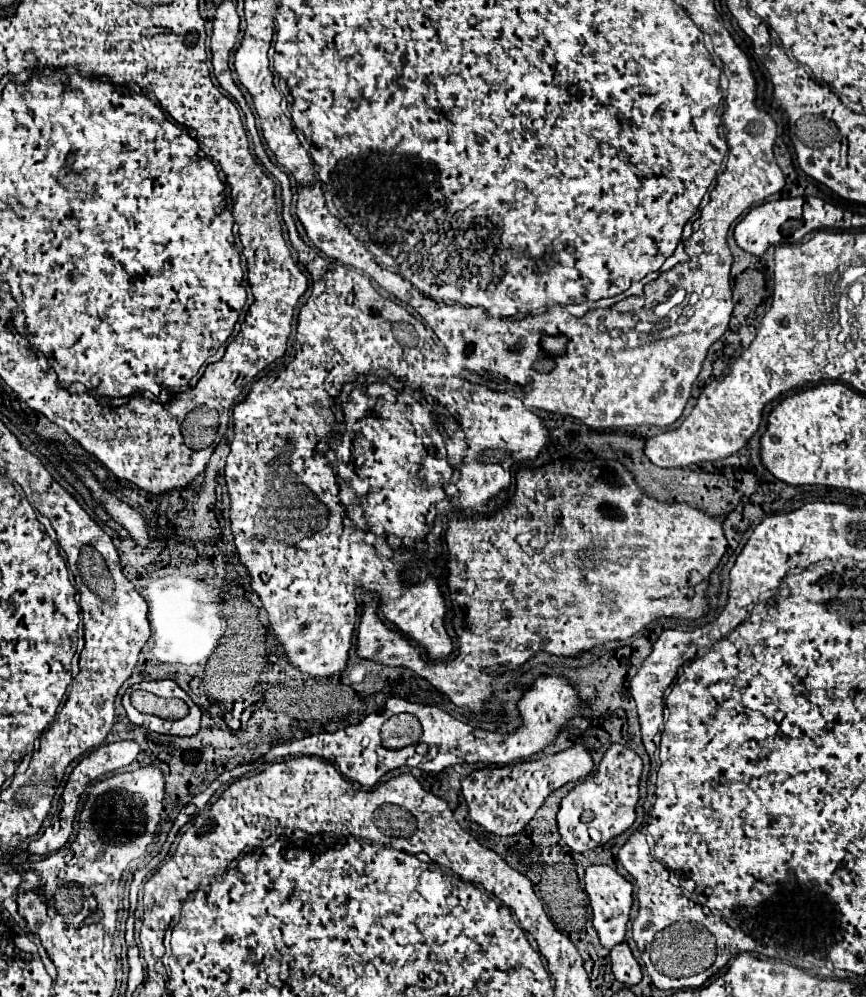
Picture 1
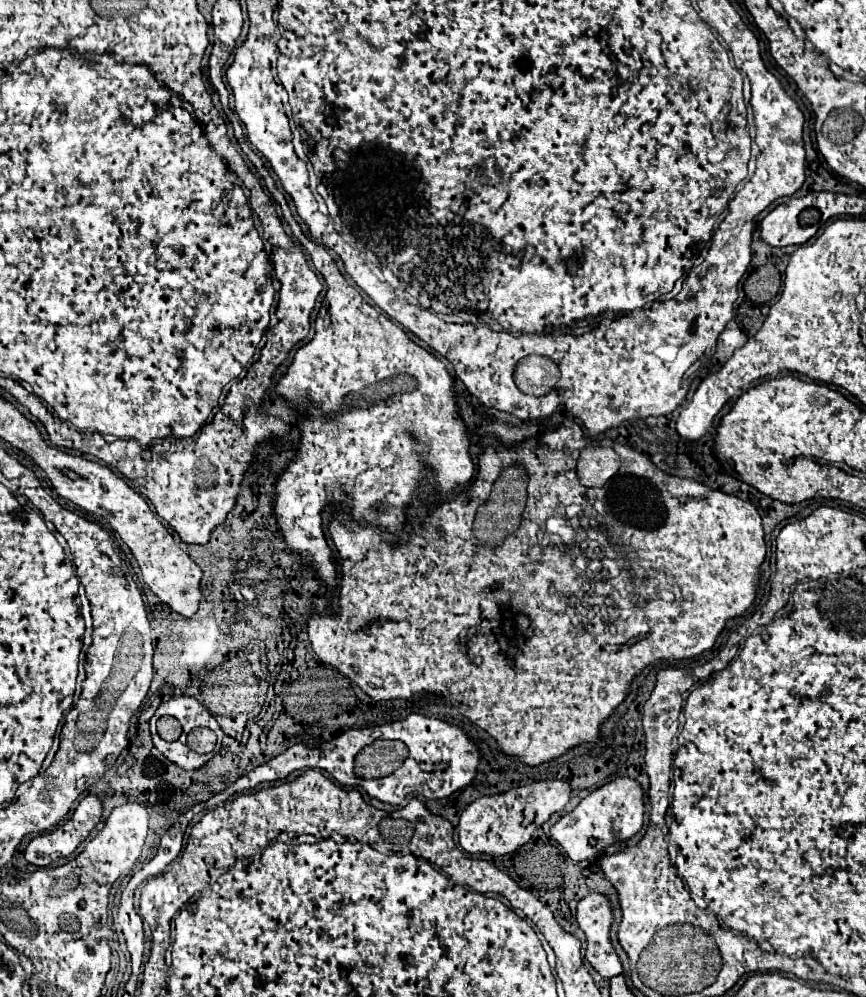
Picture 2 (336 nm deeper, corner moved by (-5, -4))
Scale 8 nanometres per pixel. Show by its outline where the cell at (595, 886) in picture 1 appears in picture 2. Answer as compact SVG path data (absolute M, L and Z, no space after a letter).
M590 892L578 902L578 924L586 934L586 960L602 974L602 978L612 978L622 974L622 962L610 942L610 928L614 922L614 912L610 900L600 892Z

